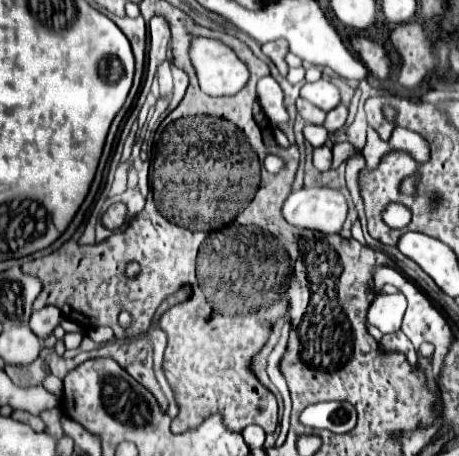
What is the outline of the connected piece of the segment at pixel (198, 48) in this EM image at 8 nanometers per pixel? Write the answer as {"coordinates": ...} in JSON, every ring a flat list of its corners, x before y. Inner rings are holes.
{"coordinates":[[193,37,189,45,189,57,201,91,211,97,235,95,249,81,247,65,219,39]]}

